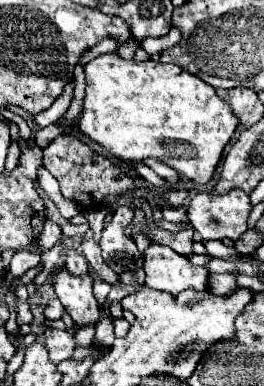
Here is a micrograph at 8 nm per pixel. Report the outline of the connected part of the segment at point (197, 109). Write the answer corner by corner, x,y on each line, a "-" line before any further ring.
114,53
92,59
84,67
84,73
88,87
80,129
88,139
102,145
110,155
122,159
124,163
154,157
176,169
180,175
186,175
194,183
204,185
214,177
214,171
222,159
222,151
240,125
240,119
236,119
228,103
224,103
224,99
220,99
212,87
178,65
164,65
158,61
122,61

